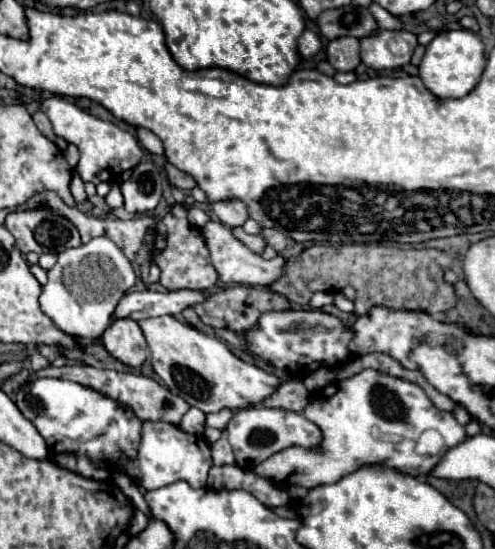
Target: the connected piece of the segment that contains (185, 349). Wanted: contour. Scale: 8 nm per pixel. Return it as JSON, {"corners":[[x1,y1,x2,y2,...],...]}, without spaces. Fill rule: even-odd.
{"corners":[[171,315,141,319,139,327,145,333,155,373,175,395,203,413,217,413,221,409,239,411,257,405,271,397,281,385,275,375,235,357,225,343,207,337,189,325,181,325]]}

